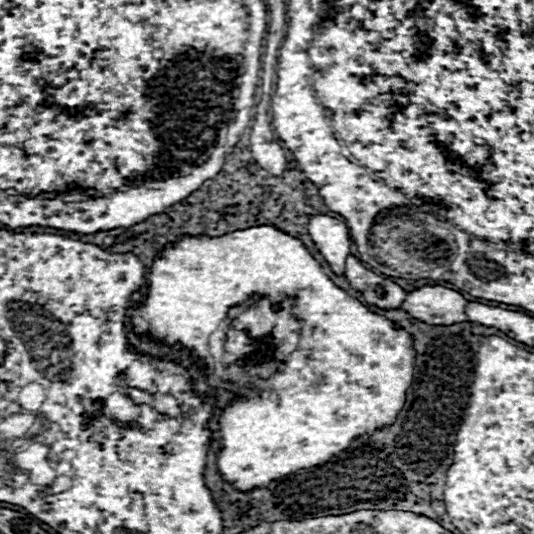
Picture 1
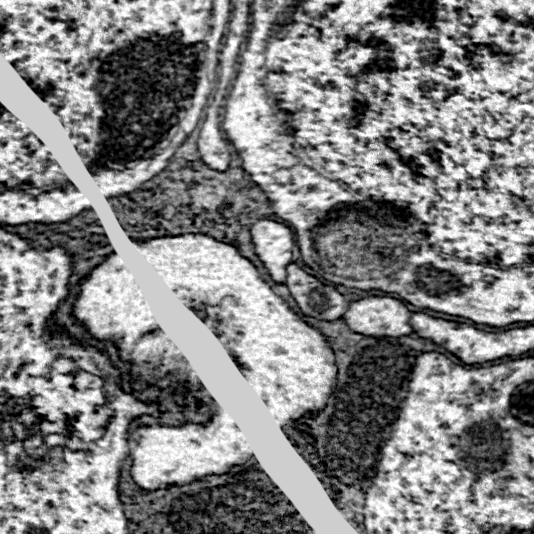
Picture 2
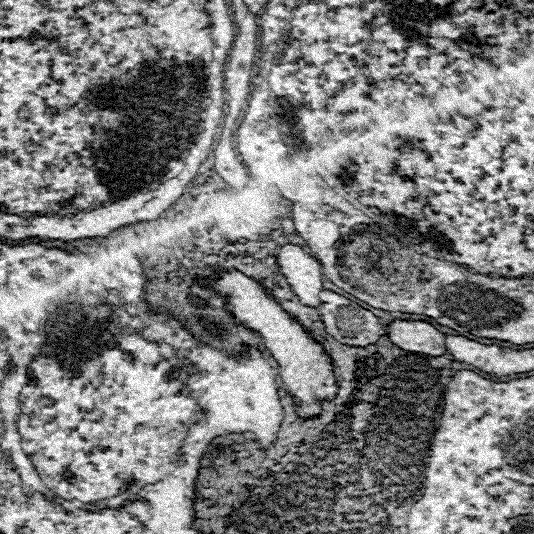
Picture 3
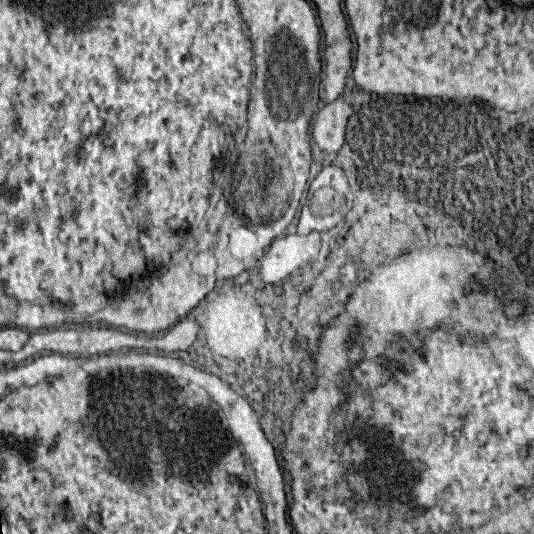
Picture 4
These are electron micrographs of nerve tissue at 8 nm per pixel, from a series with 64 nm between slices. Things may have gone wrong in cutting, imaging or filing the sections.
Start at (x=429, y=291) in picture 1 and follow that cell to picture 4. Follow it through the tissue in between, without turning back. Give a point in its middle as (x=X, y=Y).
(x=330, y=133)

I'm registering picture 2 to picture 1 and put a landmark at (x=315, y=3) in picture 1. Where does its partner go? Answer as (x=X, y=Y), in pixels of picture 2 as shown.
(x=278, y=5)

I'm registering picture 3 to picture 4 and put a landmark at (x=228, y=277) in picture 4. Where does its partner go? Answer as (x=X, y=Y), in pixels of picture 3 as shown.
(x=292, y=214)

